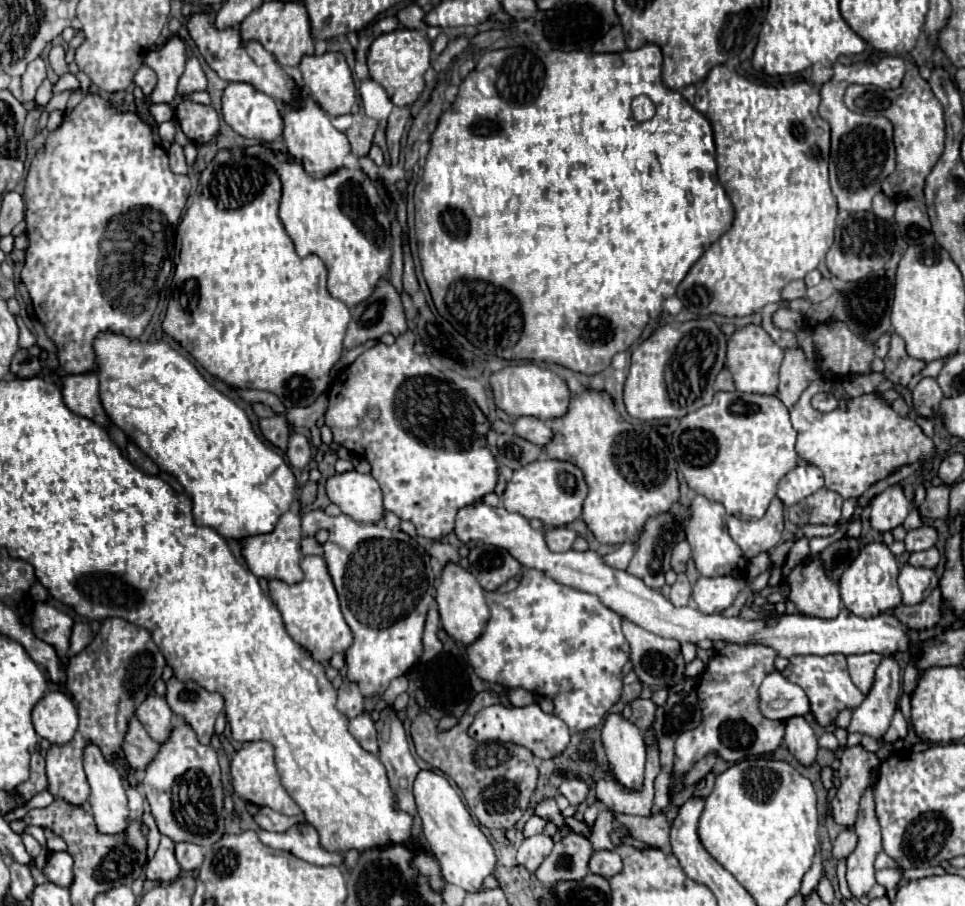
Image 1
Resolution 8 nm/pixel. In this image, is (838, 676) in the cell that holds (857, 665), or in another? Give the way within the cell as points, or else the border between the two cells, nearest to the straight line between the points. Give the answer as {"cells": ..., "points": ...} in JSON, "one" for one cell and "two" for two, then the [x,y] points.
{"cells":"two","points":[[847,657],[847,669],[850,678],[852,679],[852,682],[858,687],[858,690],[861,690],[862,694],[865,695]]}

